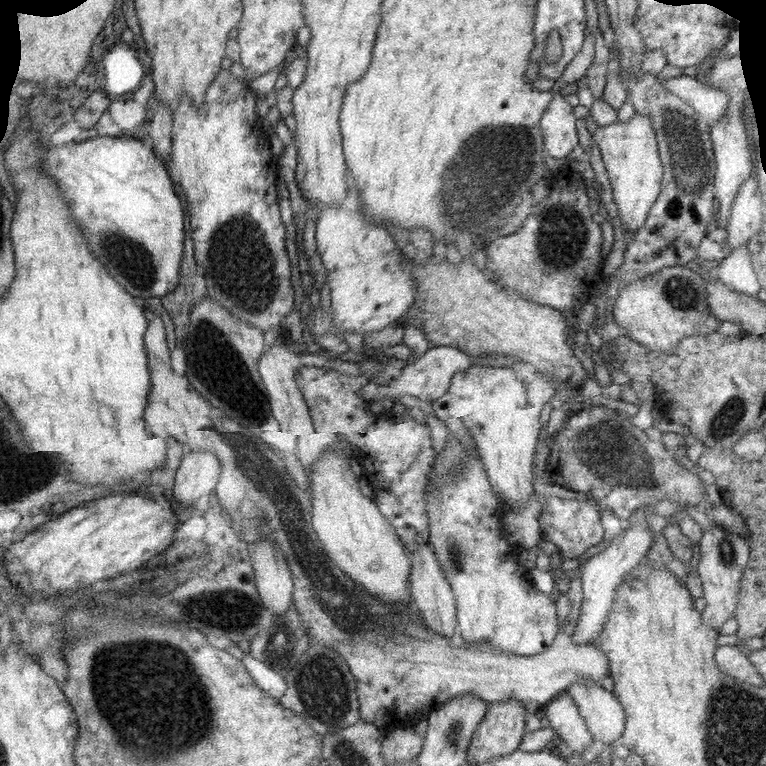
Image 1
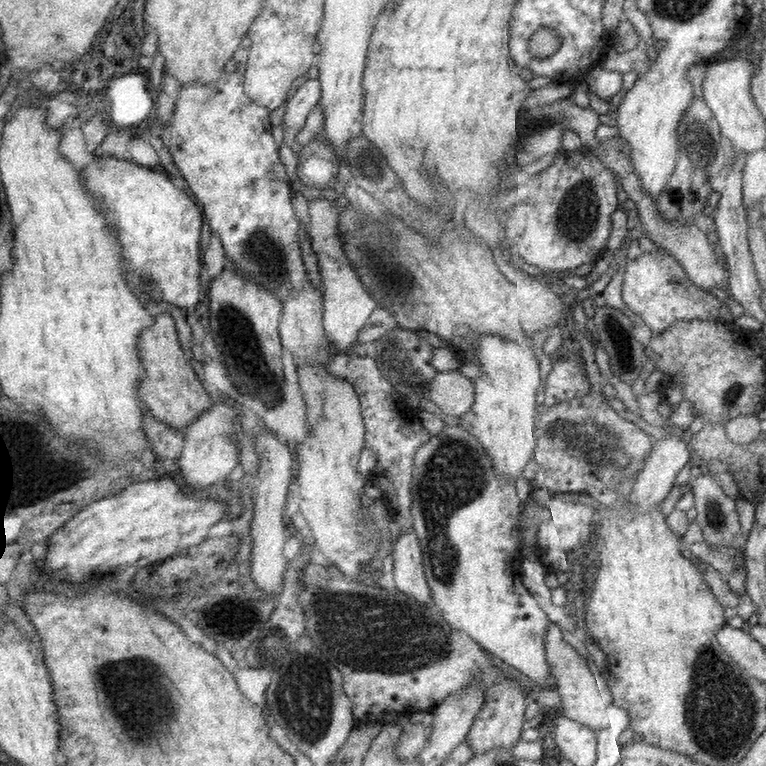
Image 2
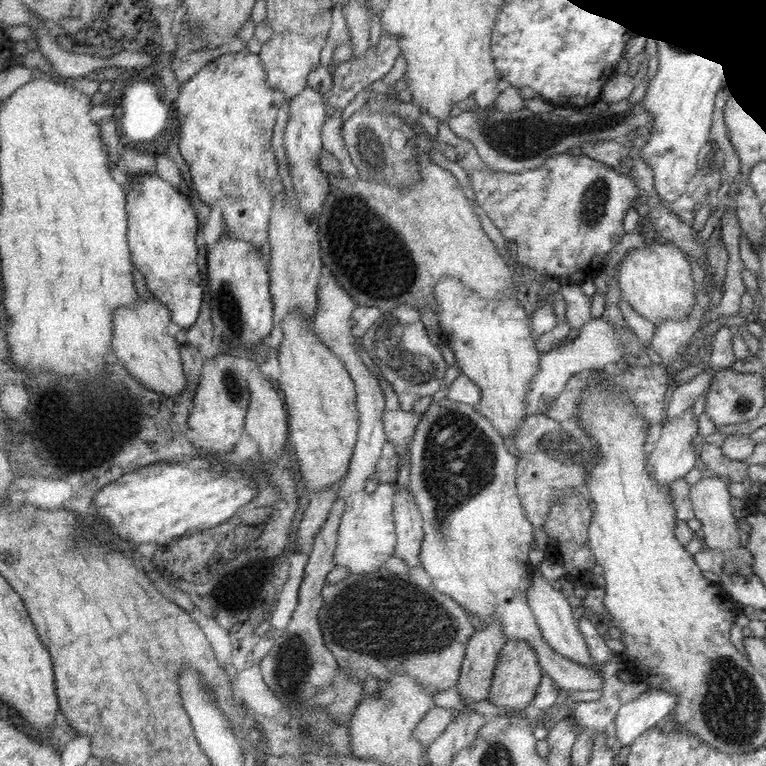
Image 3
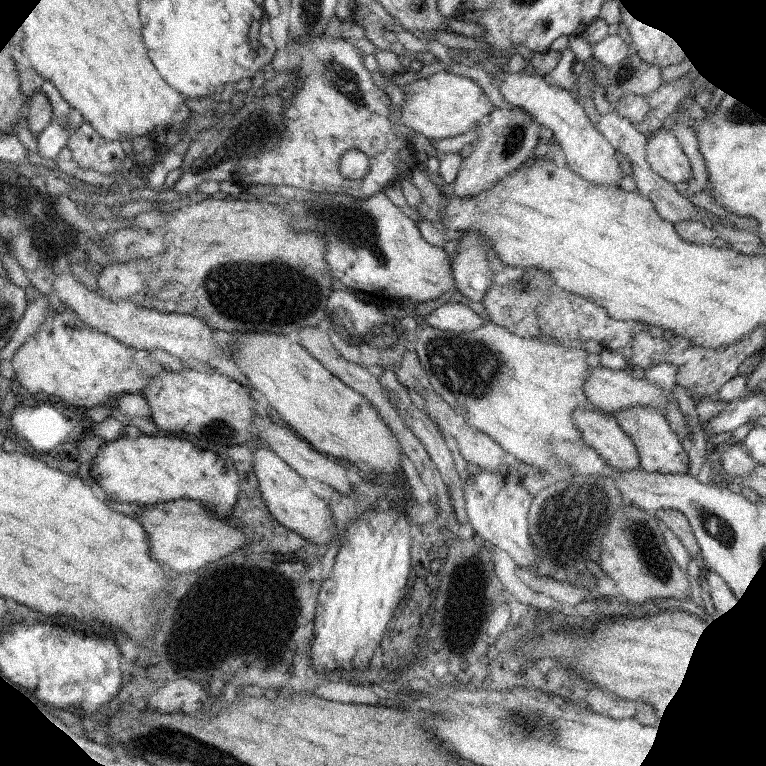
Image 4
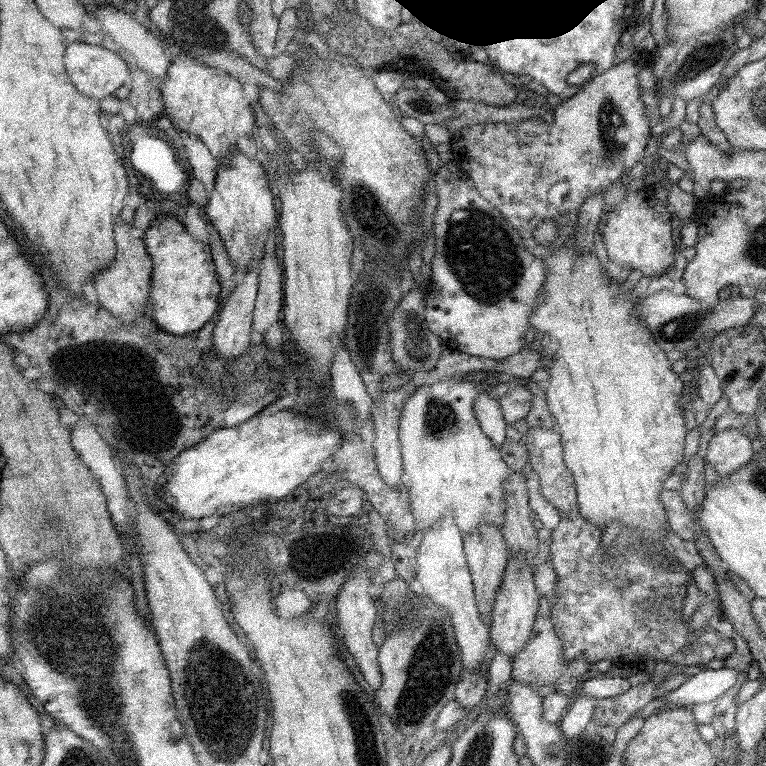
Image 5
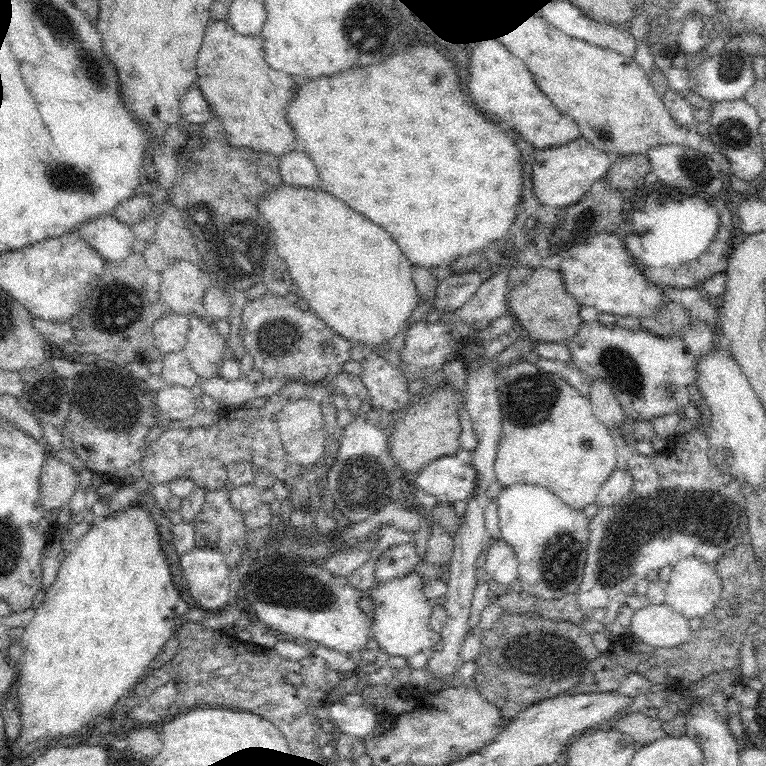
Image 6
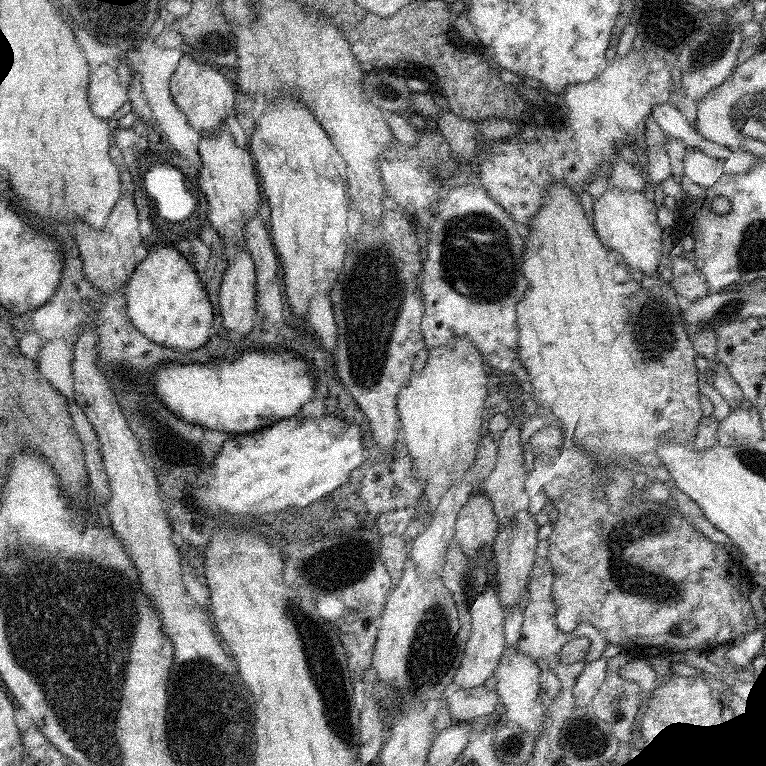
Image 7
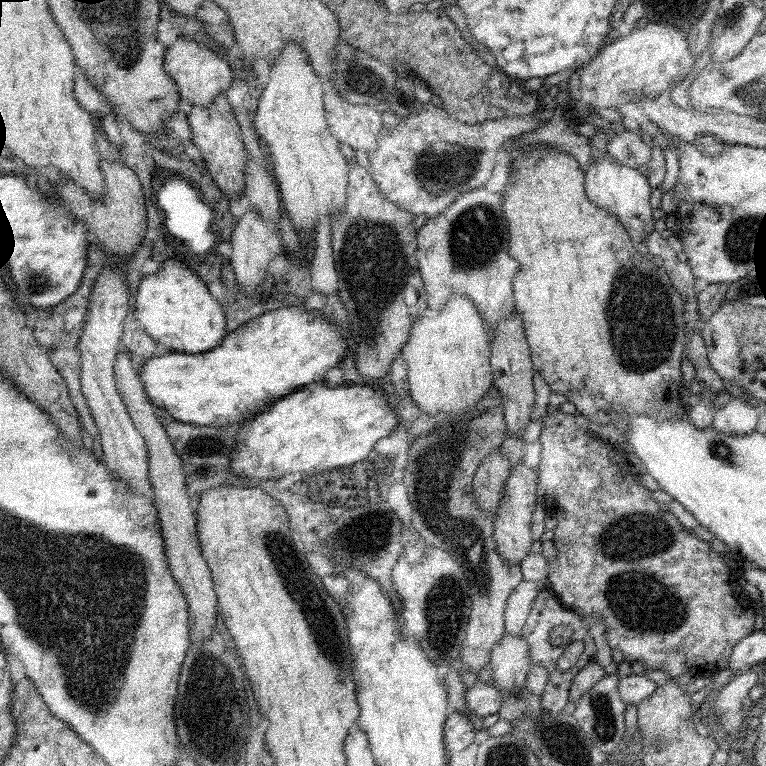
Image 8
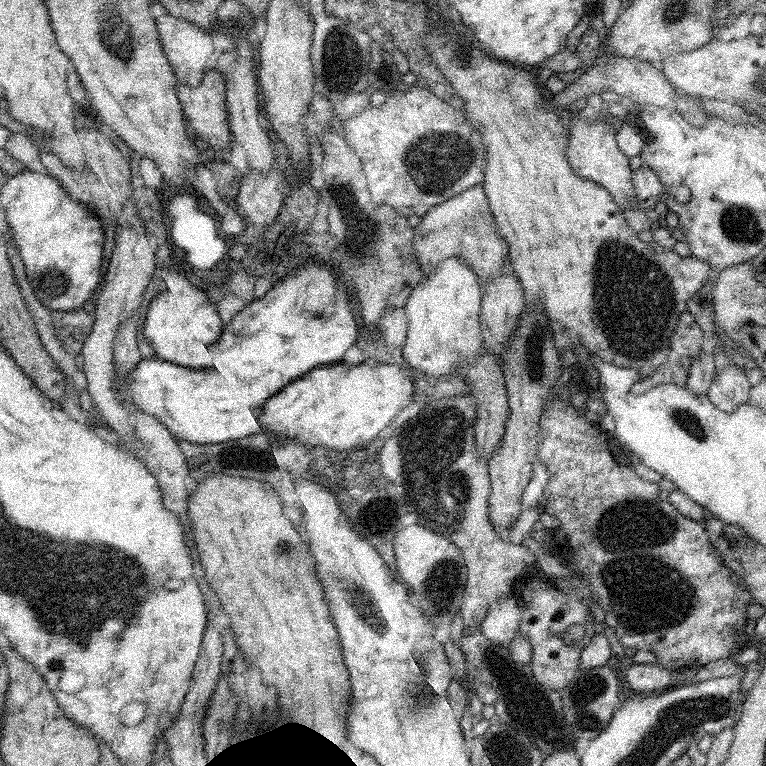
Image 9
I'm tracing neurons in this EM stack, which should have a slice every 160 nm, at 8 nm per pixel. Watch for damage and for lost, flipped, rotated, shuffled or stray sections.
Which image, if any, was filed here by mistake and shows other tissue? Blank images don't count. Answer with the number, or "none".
6

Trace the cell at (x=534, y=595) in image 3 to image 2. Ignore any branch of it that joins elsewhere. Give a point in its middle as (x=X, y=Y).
(x=582, y=701)

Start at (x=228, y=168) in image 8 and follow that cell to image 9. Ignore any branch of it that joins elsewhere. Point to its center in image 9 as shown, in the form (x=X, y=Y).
(x=206, y=108)

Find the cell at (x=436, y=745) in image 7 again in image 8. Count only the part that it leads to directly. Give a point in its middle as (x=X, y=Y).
(x=459, y=733)

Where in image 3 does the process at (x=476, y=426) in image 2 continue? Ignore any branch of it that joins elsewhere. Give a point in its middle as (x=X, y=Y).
(x=491, y=343)

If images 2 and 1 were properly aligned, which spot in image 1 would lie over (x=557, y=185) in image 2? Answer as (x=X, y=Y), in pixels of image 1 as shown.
(x=547, y=191)

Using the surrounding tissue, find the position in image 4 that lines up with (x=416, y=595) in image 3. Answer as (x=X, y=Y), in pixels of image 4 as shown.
(x=562, y=498)

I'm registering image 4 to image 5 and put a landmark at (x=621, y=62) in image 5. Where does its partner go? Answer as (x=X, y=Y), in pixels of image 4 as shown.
(x=268, y=0)

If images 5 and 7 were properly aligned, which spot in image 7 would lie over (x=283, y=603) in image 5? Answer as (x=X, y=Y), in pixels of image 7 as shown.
(x=278, y=622)

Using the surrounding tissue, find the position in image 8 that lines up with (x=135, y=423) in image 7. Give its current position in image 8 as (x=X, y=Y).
(x=142, y=420)

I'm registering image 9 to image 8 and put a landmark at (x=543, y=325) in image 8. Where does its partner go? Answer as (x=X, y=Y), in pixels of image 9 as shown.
(x=537, y=315)

